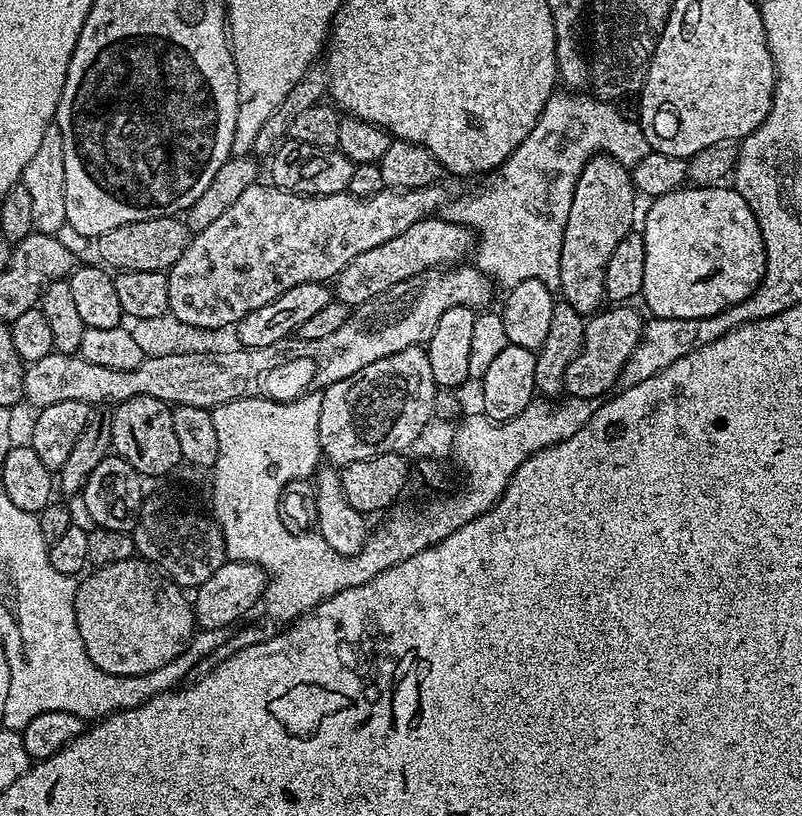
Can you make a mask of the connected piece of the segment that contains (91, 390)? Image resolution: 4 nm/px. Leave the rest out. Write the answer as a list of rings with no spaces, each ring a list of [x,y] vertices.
[[[448,266],[443,270],[429,270],[424,275],[417,276],[415,280],[398,282],[398,286],[390,286],[390,290],[370,298],[365,304],[355,305],[346,322],[338,330],[334,330],[330,338],[317,340],[289,338],[265,348],[237,347],[236,352],[168,352],[165,356],[148,354],[141,364],[134,366],[134,370],[110,370],[106,366],[94,366],[94,362],[86,362],[78,354],[67,356],[54,350],[46,358],[25,367],[24,400],[32,403],[33,409],[36,410],[54,406],[54,402],[86,402],[89,406],[108,403],[108,406],[115,406],[124,400],[139,396],[158,398],[170,406],[181,404],[209,410],[217,408],[219,404],[250,400],[268,393],[271,399],[281,402],[299,400],[309,395],[308,388],[320,390],[325,387],[324,367],[327,364],[329,381],[359,376],[362,369],[370,366],[370,362],[378,362],[378,358],[398,354],[398,350],[427,345],[430,334],[434,334],[434,330],[438,327],[438,318],[442,318],[442,314],[446,314],[450,306],[466,306],[480,310],[491,305],[488,303],[492,300],[493,281],[481,272],[479,267],[464,267],[468,266]]]

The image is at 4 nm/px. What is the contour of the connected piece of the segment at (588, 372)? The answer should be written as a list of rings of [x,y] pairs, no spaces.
[[[632,306],[608,307],[587,317],[580,353],[570,362],[570,366],[566,366],[564,392],[568,396],[587,400],[607,397],[617,387],[622,368],[626,366],[630,354],[640,343],[644,334],[645,317],[640,317]]]

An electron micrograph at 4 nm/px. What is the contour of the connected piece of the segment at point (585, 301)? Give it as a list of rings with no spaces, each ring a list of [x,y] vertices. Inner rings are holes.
[[[591,156],[586,162],[586,166],[582,170],[582,174],[578,178],[578,182],[574,186],[574,202],[570,202],[570,218],[566,218],[566,234],[562,234],[562,258],[560,259],[560,286],[559,295],[562,297],[563,303],[574,306],[574,310],[578,310],[581,314],[592,314],[597,311],[605,303],[604,283],[606,282],[606,262],[610,262],[610,254],[614,254],[614,250],[618,247],[618,242],[622,242],[622,238],[626,238],[628,232],[633,231],[635,222],[638,220],[638,212],[636,216],[636,200],[638,201],[638,193],[636,187],[632,184],[632,174],[629,169],[625,168],[622,162],[618,162],[613,156]]]

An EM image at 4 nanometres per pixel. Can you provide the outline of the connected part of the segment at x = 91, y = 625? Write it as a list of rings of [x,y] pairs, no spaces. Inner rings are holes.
[[[143,558],[102,564],[89,571],[77,583],[74,610],[78,622],[78,634],[82,634],[82,646],[86,646],[90,662],[94,662],[98,670],[106,670],[106,674],[115,676],[150,674],[158,670],[158,666],[174,662],[178,654],[187,650],[192,637],[198,631],[193,601],[189,597],[187,600],[183,595],[187,596],[179,584],[174,583],[156,565],[149,564]]]

